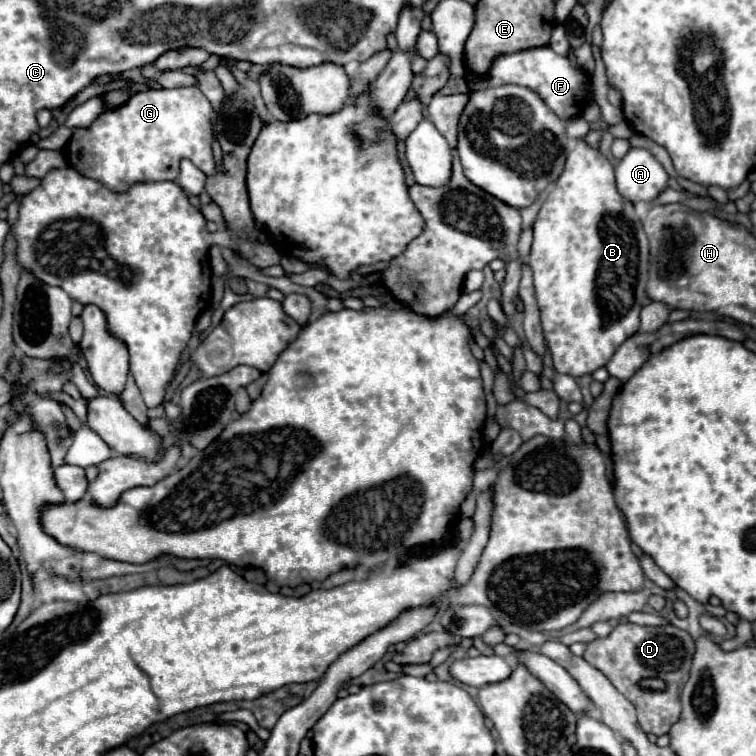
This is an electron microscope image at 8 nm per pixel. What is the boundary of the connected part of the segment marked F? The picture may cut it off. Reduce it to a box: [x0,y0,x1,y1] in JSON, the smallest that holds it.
[466,45,590,121]

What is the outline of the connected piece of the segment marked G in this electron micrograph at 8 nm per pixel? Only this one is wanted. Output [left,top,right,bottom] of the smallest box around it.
[66,87,214,191]

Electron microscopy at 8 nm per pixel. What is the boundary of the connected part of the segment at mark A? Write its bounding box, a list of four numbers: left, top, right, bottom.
[616,149,668,203]

